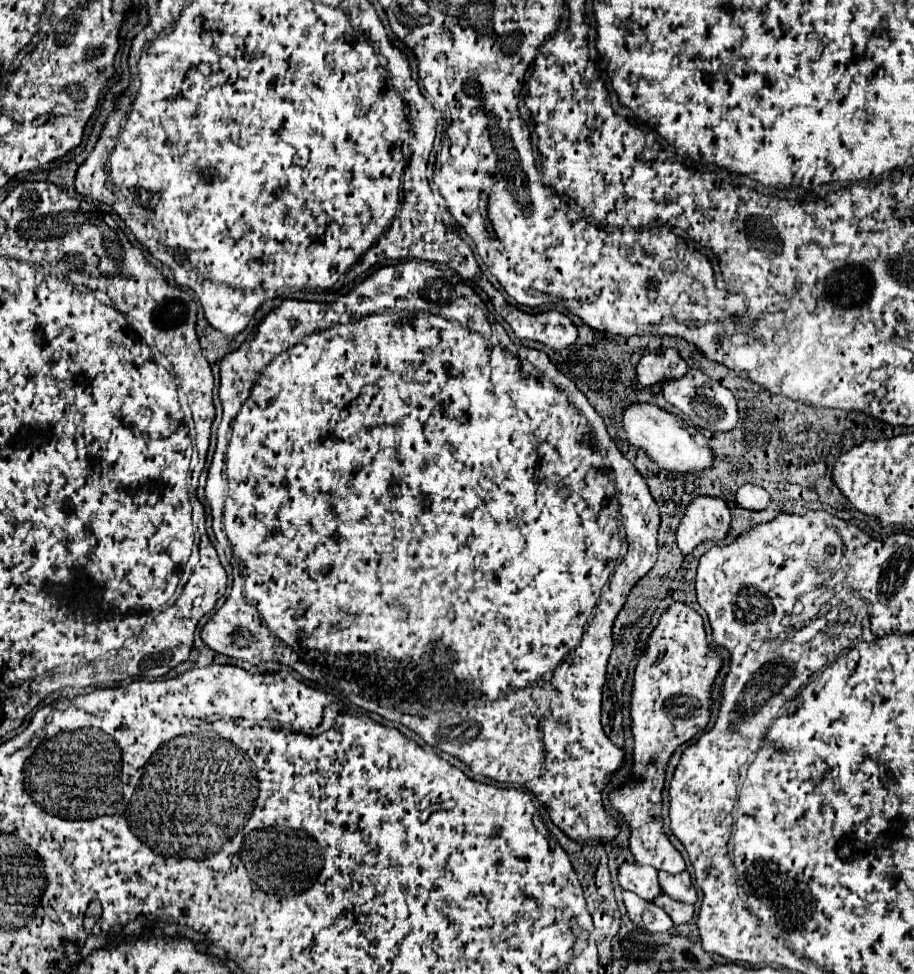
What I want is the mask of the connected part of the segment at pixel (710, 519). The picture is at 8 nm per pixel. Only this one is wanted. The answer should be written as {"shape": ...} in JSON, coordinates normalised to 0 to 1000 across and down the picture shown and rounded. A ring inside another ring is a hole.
{"shape":[[[761,509],[748,524],[748,532],[740,544],[742,563],[748,569],[757,569],[768,556],[786,556],[794,552],[799,536],[799,522],[790,511]]]}

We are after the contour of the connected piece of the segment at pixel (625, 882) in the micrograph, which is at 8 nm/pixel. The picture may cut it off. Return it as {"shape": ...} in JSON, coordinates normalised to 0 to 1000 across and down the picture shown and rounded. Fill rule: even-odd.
{"shape":[[[681,887],[676,893],[676,906],[681,914],[689,914],[709,926],[720,922],[724,916],[720,908],[720,893],[713,889]]]}

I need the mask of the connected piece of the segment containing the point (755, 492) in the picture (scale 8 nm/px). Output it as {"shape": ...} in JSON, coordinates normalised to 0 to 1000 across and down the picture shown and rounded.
{"shape":[[[814,497],[805,507],[805,517],[814,524],[836,524],[842,517],[842,507],[825,497]]]}

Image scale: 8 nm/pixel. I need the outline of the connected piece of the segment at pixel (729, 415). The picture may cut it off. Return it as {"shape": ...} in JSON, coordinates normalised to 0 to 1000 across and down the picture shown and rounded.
{"shape":[[[753,380],[748,388],[724,394],[724,402],[729,413],[742,419],[761,439],[770,439],[777,444],[799,444],[807,433],[807,413],[803,405],[766,380]]]}

